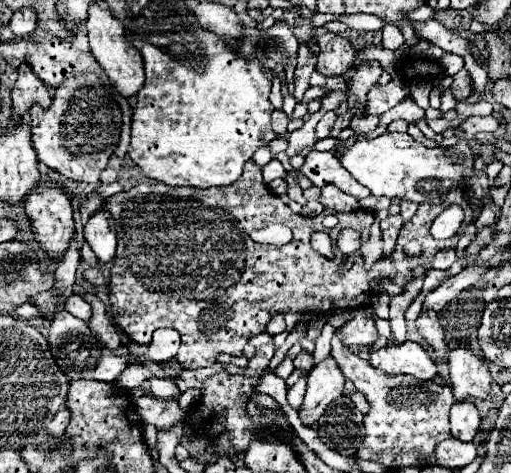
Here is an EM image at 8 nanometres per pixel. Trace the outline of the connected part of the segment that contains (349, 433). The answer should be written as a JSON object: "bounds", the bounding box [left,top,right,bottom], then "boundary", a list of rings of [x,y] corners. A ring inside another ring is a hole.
{"bounds":[317,396,363,456],"boundary":[[[349,396],[333,400],[325,414],[317,422],[317,434],[323,444],[331,450],[341,452],[343,456],[355,456],[361,444],[363,432],[363,414],[355,408]]]}

